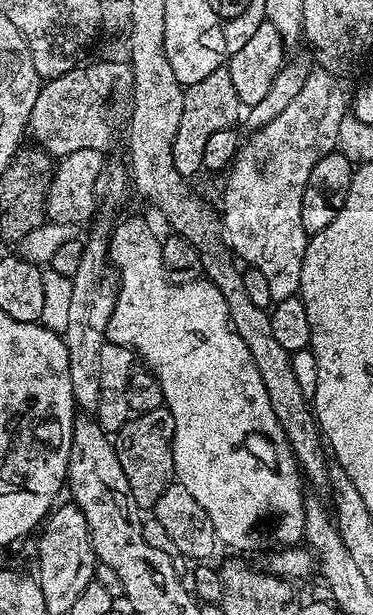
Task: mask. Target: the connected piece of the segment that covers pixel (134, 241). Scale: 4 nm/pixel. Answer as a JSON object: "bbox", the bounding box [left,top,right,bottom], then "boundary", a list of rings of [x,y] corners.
{"bbox":[105,217,306,549],"boundary":[[[129,217],[114,233],[111,233],[111,257],[114,257],[125,270],[121,273],[121,290],[116,290],[116,312],[111,314],[110,322],[107,323],[105,336],[116,345],[122,345],[132,349],[138,358],[145,360],[144,368],[153,374],[155,379],[161,384],[164,399],[164,408],[171,411],[175,419],[175,435],[173,436],[173,472],[176,484],[182,485],[185,490],[195,498],[195,503],[207,511],[207,519],[211,519],[211,527],[215,527],[215,535],[222,546],[230,545],[233,549],[249,549],[253,545],[253,532],[257,529],[257,524],[264,517],[281,517],[281,525],[289,533],[297,535],[305,532],[305,498],[306,490],[301,490],[303,477],[298,466],[292,460],[286,459],[281,465],[281,470],[272,469],[269,463],[262,458],[256,457],[253,450],[249,448],[247,442],[250,433],[263,433],[270,439],[281,437],[281,428],[275,419],[275,411],[271,411],[271,399],[267,399],[267,387],[263,387],[263,378],[259,376],[258,369],[255,368],[255,359],[251,359],[251,351],[247,351],[247,343],[239,339],[235,327],[231,323],[231,315],[227,311],[227,303],[223,295],[219,295],[219,287],[215,287],[208,279],[202,279],[195,283],[186,285],[172,285],[165,277],[165,264],[161,254],[160,236],[153,234],[153,229],[141,217]]]}

